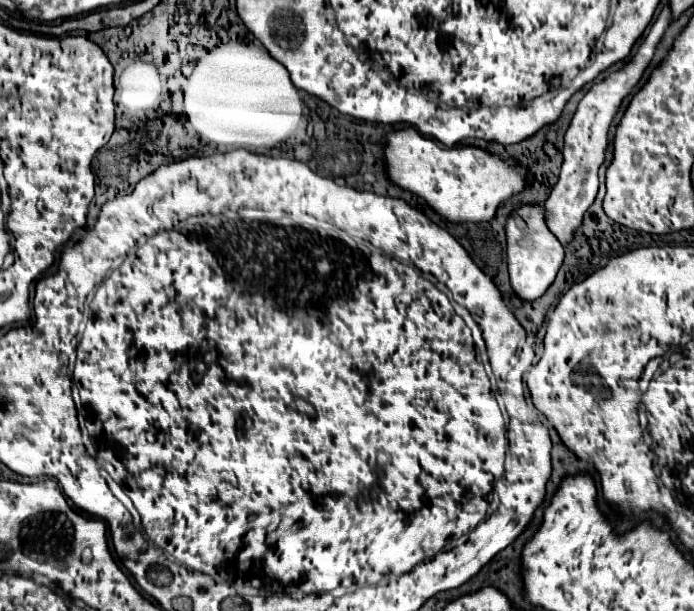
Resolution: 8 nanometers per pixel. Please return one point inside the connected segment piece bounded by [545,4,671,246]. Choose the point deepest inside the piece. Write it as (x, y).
(586, 138)

